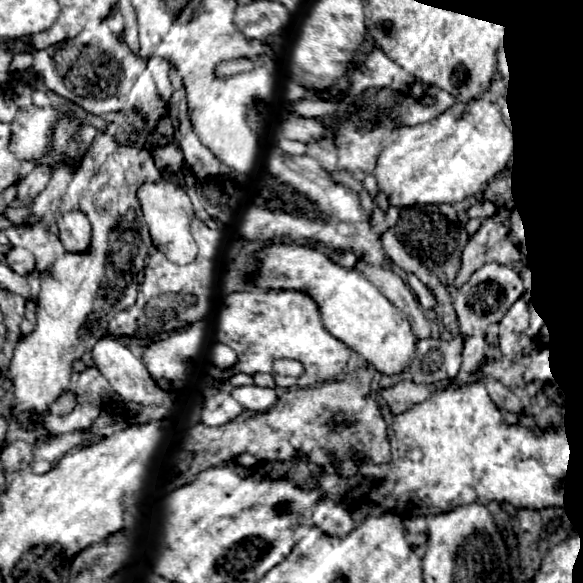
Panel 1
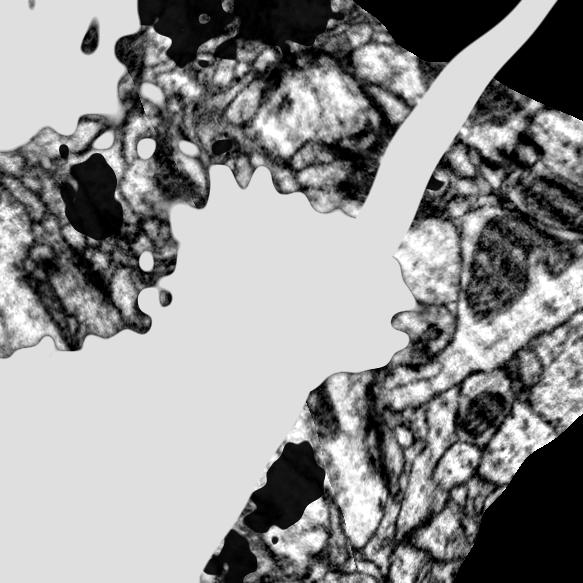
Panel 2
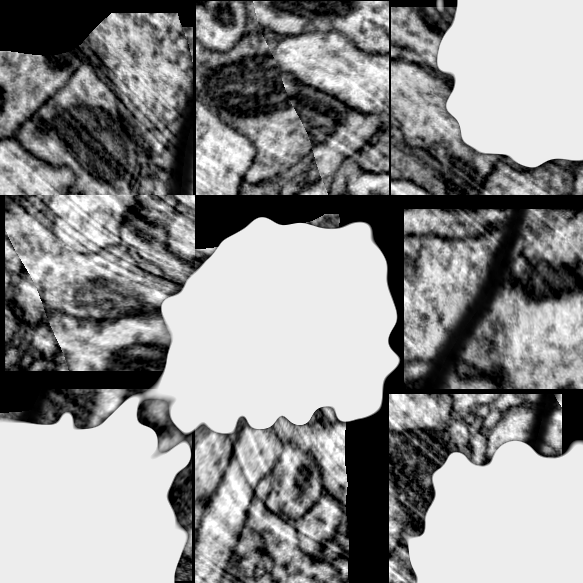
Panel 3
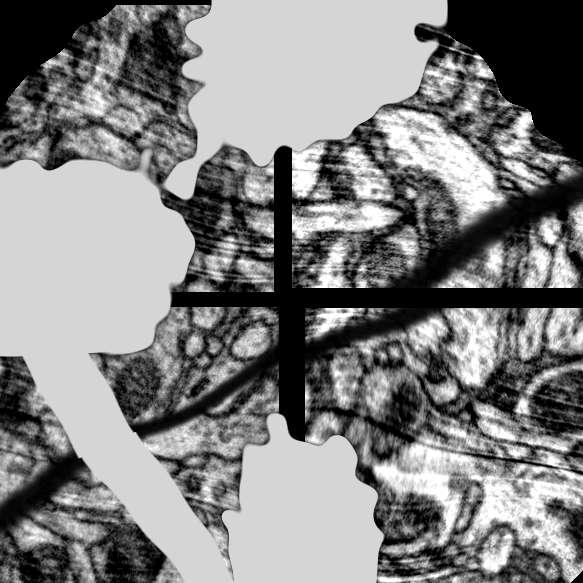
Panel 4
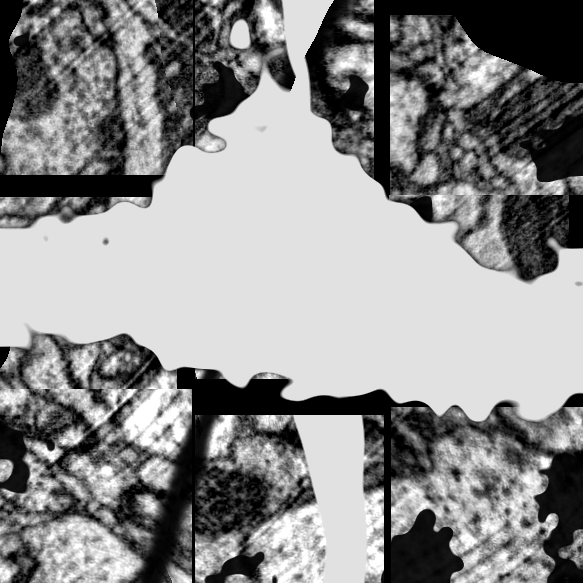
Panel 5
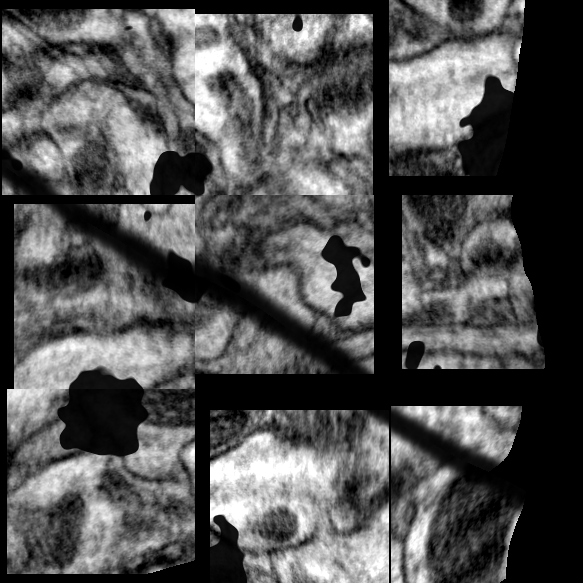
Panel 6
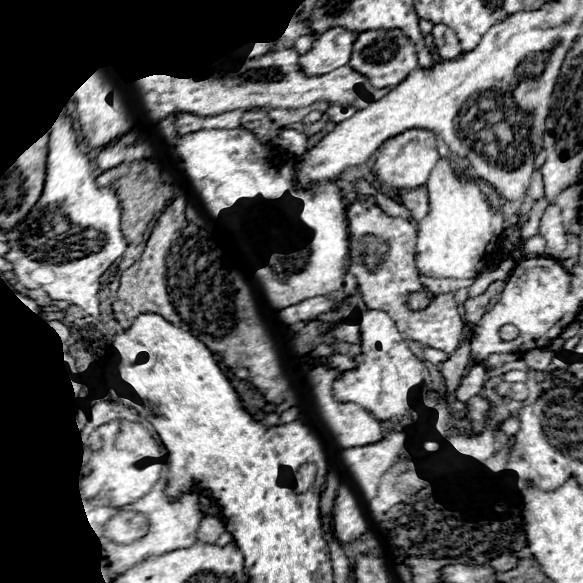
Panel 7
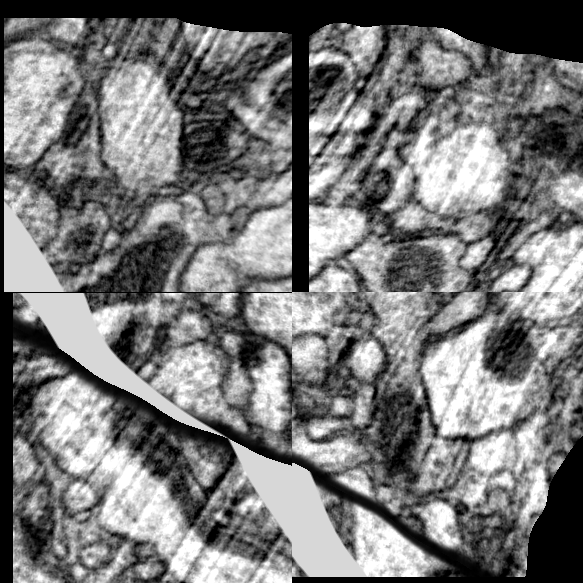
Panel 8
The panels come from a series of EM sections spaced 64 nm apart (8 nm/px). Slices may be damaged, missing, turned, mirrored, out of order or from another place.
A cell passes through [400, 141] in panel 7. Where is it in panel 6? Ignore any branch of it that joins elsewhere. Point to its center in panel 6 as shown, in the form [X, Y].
[45, 159]

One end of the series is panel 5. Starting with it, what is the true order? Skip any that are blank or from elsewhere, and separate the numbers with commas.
5, 2, 7, 3, 6, 1, 4, 8

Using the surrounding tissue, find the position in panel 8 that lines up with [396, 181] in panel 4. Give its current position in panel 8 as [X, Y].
[238, 527]

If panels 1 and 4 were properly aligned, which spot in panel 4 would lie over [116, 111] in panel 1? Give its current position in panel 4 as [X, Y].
[519, 393]

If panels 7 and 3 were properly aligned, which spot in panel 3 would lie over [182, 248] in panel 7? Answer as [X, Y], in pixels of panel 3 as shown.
[329, 123]

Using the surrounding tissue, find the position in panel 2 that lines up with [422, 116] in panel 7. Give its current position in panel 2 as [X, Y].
[460, 340]

